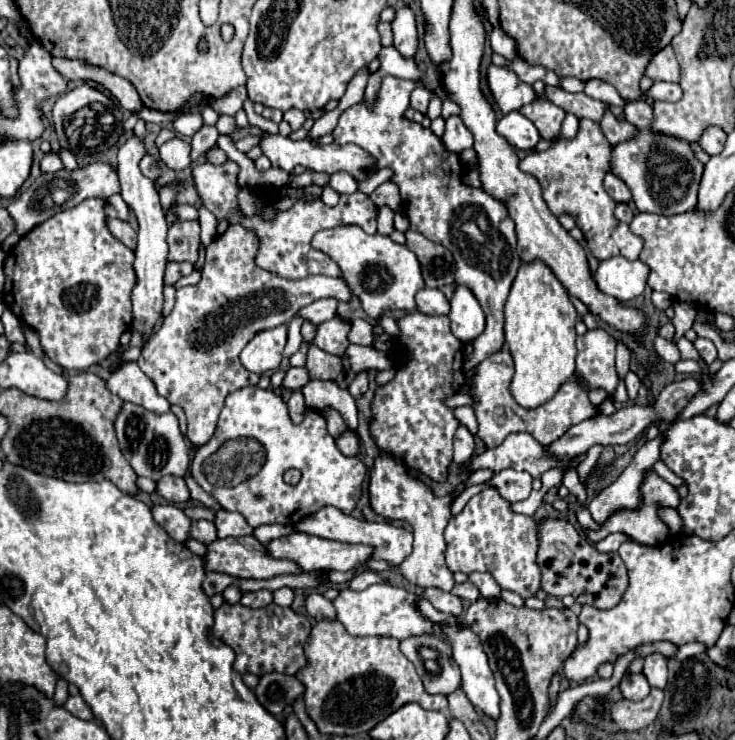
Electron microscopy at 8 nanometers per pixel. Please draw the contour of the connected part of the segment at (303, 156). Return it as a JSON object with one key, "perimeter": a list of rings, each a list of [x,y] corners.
{"perimeter":[[[262,131],[258,147],[262,149],[262,155],[266,155],[266,157],[272,161],[272,167],[284,169],[284,171],[288,171],[288,173],[292,173],[292,169],[294,169],[296,165],[304,165],[306,169],[312,169],[312,171],[324,171],[324,173],[348,171],[348,173],[354,175],[358,181],[362,181],[362,179],[366,179],[368,175],[374,173],[374,159],[368,157],[360,147],[350,145],[350,143],[348,143],[348,145],[336,145],[336,143],[322,145],[322,143],[316,143],[316,141],[310,141],[310,139],[292,141],[290,137],[272,135],[272,133]]]}

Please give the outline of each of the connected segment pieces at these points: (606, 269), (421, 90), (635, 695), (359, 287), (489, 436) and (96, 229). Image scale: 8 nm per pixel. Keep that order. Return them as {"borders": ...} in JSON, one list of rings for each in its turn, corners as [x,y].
{"borders":[[[[612,257],[598,265],[596,285],[602,293],[616,297],[618,301],[630,301],[642,295],[648,279],[648,267],[640,261],[628,261],[624,257]]],[[[418,85],[418,87],[412,91],[412,95],[410,95],[410,105],[412,105],[414,109],[418,109],[420,113],[426,113],[428,101],[430,101],[430,91],[428,91],[426,87],[422,87],[422,85]]],[[[624,673],[618,687],[620,687],[622,695],[630,701],[640,701],[650,693],[650,685],[648,685],[644,673]]],[[[340,225],[334,229],[318,231],[312,239],[312,247],[338,263],[348,289],[360,299],[362,309],[372,319],[378,319],[382,313],[392,309],[408,313],[416,309],[414,295],[424,287],[424,281],[416,255],[404,245],[394,243],[386,235],[368,235],[358,225]]],[[[508,349],[496,351],[494,355],[484,359],[476,367],[474,375],[466,375],[466,383],[470,385],[470,395],[474,399],[472,409],[474,409],[476,421],[478,421],[478,437],[486,443],[486,447],[496,447],[506,439],[506,435],[518,433],[518,431],[530,433],[538,443],[548,445],[554,439],[558,439],[570,425],[576,425],[592,415],[596,415],[596,411],[598,411],[590,405],[588,393],[572,379],[566,381],[558,389],[558,393],[554,395],[552,401],[548,401],[536,409],[524,409],[514,401],[514,397],[508,391],[512,375],[514,375],[514,363],[512,363]]],[[[86,199],[72,209],[52,215],[28,231],[4,259],[4,305],[38,333],[42,349],[64,369],[86,371],[90,365],[102,363],[112,351],[116,351],[120,335],[128,331],[132,323],[130,291],[136,283],[132,271],[134,251],[124,247],[124,243],[110,233],[104,207],[104,199]]]]}

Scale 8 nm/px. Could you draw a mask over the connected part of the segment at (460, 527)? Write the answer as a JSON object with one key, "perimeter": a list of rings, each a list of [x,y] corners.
{"perimeter":[[[488,487],[474,495],[464,511],[450,519],[446,535],[446,565],[452,573],[488,571],[502,589],[518,593],[522,599],[532,597],[540,589],[540,569],[536,567],[536,519],[510,511],[510,503]]]}

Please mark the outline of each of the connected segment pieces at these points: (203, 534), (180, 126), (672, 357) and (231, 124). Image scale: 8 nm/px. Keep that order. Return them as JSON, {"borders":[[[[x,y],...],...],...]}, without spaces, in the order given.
{"borders":[[[[192,521],[190,525],[190,537],[202,543],[212,543],[216,539],[216,527],[212,521]]],[[[186,113],[186,115],[180,115],[172,125],[174,125],[176,133],[192,137],[202,127],[202,117],[200,117],[200,113],[196,113],[196,115],[194,113]]],[[[660,335],[654,339],[654,347],[656,347],[656,353],[666,361],[666,363],[678,363],[680,361],[680,353],[678,353],[678,347],[674,343],[668,343],[666,339],[662,339]]],[[[220,115],[217,124],[215,125],[220,134],[231,134],[237,131],[238,127],[235,124],[233,116]]]]}

